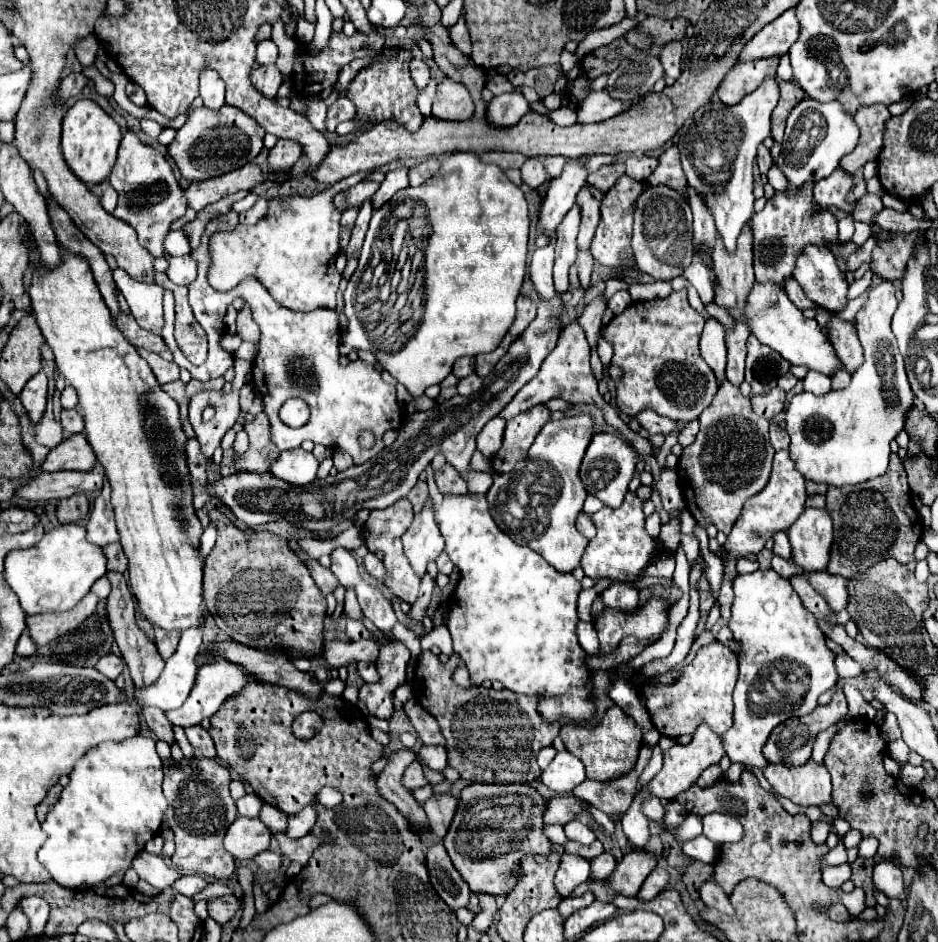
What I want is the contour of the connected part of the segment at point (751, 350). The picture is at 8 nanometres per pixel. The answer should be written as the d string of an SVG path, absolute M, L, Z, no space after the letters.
M755 335L747 341L747 369L745 381L751 385L753 395L763 395L777 387L777 379L789 371L789 363L771 347L759 343Z

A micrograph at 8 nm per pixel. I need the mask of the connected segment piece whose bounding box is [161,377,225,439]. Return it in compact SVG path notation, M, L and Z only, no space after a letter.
M219 377L219 379L207 381L207 383L199 383L199 381L189 381L189 383L173 381L173 383L165 383L165 385L161 387L167 395L171 395L171 397L177 401L177 405L179 405L179 409L181 409L183 429L185 429L185 433L187 433L189 439L195 437L193 427L191 427L191 423L189 423L189 419L187 419L187 405L189 405L189 399L191 399L195 393L201 393L201 391L207 391L207 389L223 389L223 385L225 385L225 379Z

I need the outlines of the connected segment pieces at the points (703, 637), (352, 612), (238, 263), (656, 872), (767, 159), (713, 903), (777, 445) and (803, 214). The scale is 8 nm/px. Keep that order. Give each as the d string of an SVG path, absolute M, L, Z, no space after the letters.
M703 631L703 633L695 639L695 643L693 643L693 647L691 647L691 653L687 655L687 659L685 659L683 663L689 663L701 645L707 645L707 643L713 643L713 641L717 641L717 639L713 637L713 633L711 633L711 631Z
M351 589L345 593L345 605L343 605L343 609L345 609L345 615L347 615L349 619L355 619L355 621L363 621L363 619L365 619L365 617L363 617L363 611L359 609L357 597L355 597L355 593L353 593Z
M373 169L351 175L313 197L289 197L283 201L271 201L267 217L263 221L259 221L257 225L253 225L253 227L239 225L231 233L213 235L211 237L213 263L209 267L211 287L215 287L219 291L229 291L241 281L241 277L251 275L251 277L259 279L265 285L265 289L275 297L275 301L281 303L283 307L289 307L295 311L313 311L319 307L333 309L335 295L337 295L339 281L341 281L341 275L335 271L335 257L339 253L339 219L341 219L341 215L333 205L333 195L361 182L371 172Z
M655 867L651 871L651 875L645 879L645 883L643 883L637 899L641 899L641 901L653 899L655 895L659 895L667 887L667 883L669 883L669 871L665 867Z
M761 145L757 151L757 167L759 167L761 175L767 175L769 167L771 167L771 155L769 155L769 149L765 145Z
M707 881L703 887L701 887L701 899L707 907L713 907L729 917L733 917L733 907L729 903L729 897L713 883L713 881Z
M771 425L769 429L769 435L771 435L771 445L775 451L781 451L781 449L789 449L789 435L785 429L781 429L779 425Z
M813 185L807 187L791 187L785 191L777 191L765 205L763 211L751 217L751 233L753 233L753 255L755 255L755 279L759 283L773 281L783 287L785 279L793 277L795 259L803 253L807 245L819 245L833 249L839 245L837 219L829 209L815 209L813 203Z

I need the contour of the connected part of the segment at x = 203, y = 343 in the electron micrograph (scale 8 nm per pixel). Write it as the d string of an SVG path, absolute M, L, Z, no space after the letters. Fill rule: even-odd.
M157 273L155 279L157 279L157 285L171 289L173 295L175 295L174 336L177 339L179 349L185 353L185 357L189 361L205 361L207 359L207 335L193 317L193 311L191 311L189 301L187 301L187 297L189 297L187 287L175 285L167 277L167 273Z

